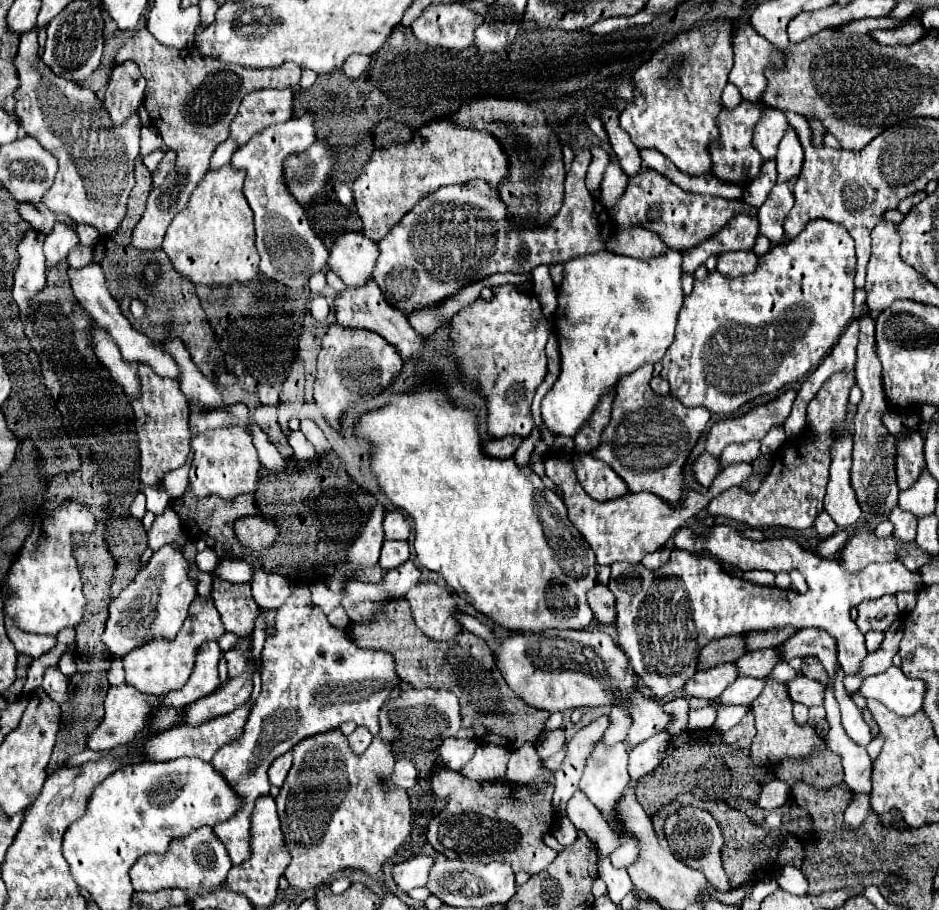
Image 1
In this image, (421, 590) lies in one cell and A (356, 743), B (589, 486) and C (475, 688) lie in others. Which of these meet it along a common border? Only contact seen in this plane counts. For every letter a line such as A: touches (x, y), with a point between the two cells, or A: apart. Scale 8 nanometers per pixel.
A: apart
B: apart
C: touches (414, 620)

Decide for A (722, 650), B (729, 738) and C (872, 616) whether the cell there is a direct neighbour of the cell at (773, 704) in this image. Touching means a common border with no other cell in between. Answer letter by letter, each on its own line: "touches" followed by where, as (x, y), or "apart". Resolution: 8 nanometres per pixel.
A: apart
B: touches (754, 727)
C: apart

